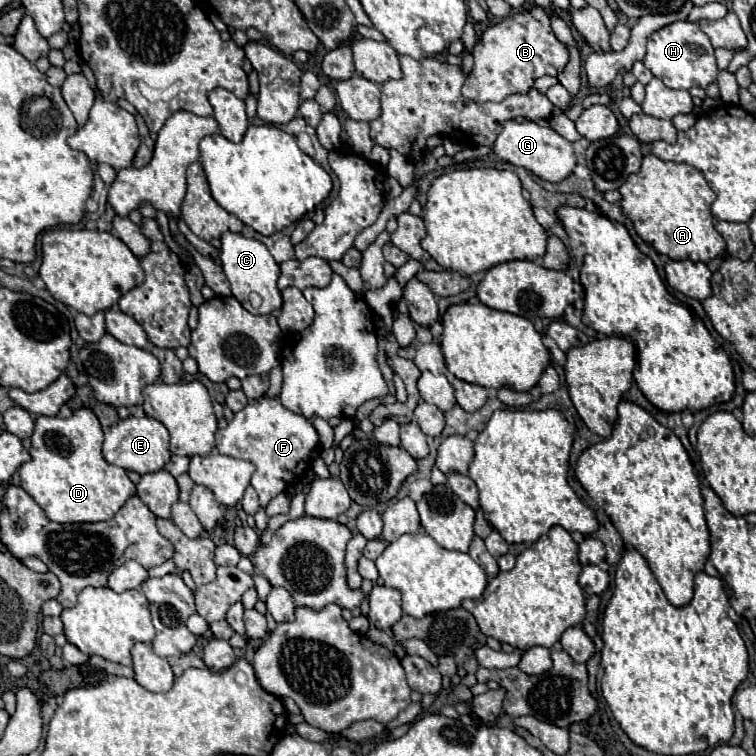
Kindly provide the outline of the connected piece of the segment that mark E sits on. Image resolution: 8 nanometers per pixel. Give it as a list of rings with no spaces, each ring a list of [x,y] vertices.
[[[128,416],[126,420],[120,420],[112,428],[108,428],[102,452],[110,464],[116,464],[124,470],[134,470],[138,474],[148,474],[148,472],[162,470],[170,460],[168,444],[170,444],[170,434],[162,422],[148,416],[144,418]]]

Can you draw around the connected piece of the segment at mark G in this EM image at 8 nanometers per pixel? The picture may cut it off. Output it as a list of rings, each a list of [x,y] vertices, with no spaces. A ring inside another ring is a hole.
[[[508,120],[504,124],[504,130],[500,132],[500,136],[496,138],[492,150],[504,162],[522,166],[522,168],[530,170],[532,174],[536,174],[538,178],[548,180],[548,182],[564,180],[566,176],[572,174],[572,170],[576,166],[576,154],[574,154],[572,142],[566,140],[564,136],[560,136],[558,132],[554,132],[550,126],[540,126],[536,122],[518,124],[514,120]]]

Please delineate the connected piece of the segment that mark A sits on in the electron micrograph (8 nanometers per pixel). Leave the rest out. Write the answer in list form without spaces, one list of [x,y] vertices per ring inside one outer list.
[[[648,152],[642,158],[642,168],[630,174],[620,188],[620,208],[634,224],[636,234],[652,244],[660,254],[672,260],[708,262],[724,254],[724,238],[714,230],[710,206],[716,198],[712,188],[706,184],[700,170],[688,164],[666,162]]]

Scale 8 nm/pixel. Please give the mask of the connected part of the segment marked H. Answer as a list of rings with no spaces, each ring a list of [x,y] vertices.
[[[688,20],[668,24],[650,36],[644,66],[656,78],[660,78],[668,88],[682,88],[682,90],[690,90],[692,86],[706,88],[710,82],[716,80],[718,74],[714,48],[708,36],[698,28],[696,22],[688,22]]]

